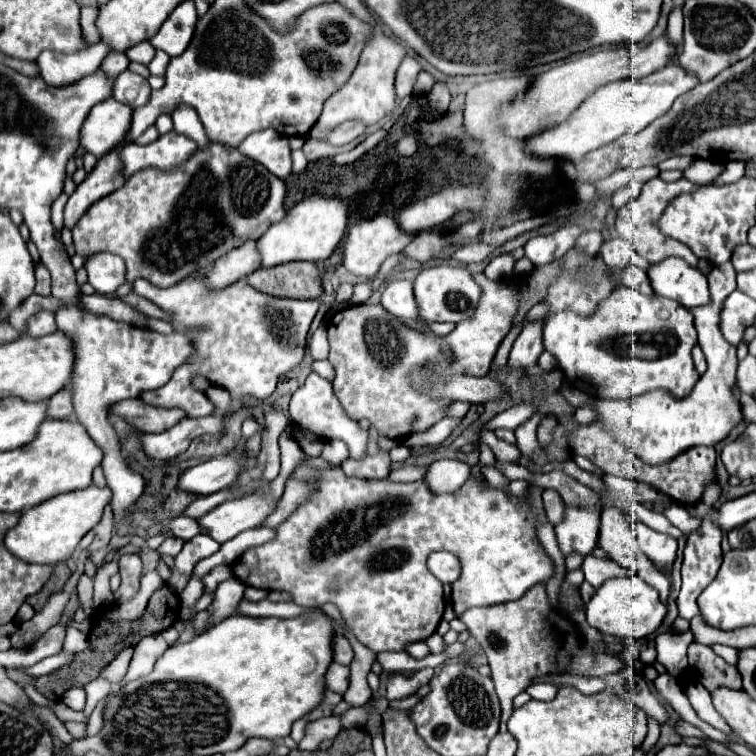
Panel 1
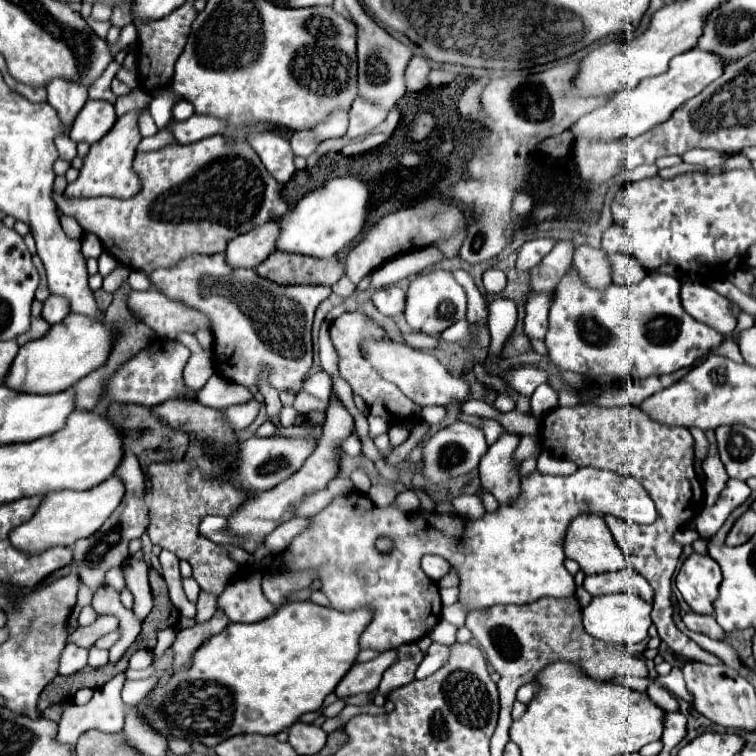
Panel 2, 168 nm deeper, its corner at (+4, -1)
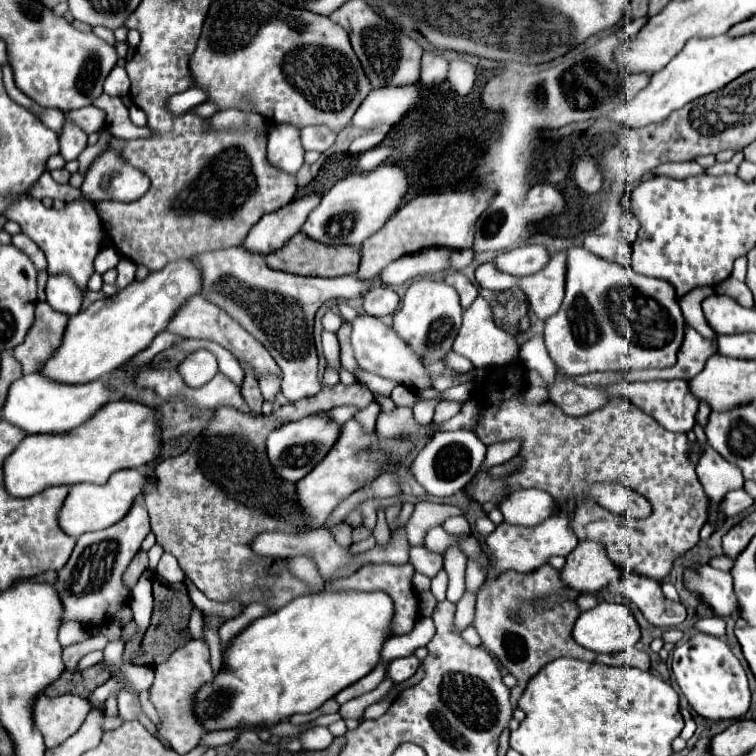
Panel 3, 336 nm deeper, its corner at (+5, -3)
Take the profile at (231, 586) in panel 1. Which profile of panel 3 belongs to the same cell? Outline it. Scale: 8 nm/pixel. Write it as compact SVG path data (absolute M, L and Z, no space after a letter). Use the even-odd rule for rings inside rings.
M203 639L187 641L183 647L175 649L165 663L155 667L155 681L149 689L149 699L161 717L161 725L157 729L179 755L189 753L205 733L201 723L193 717L191 707L193 707L193 693L211 679L213 679L213 669L209 665L209 647Z

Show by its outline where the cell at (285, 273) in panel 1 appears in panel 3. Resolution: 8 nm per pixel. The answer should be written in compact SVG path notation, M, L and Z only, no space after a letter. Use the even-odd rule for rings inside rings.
M297 233L291 237L281 249L269 253L265 257L267 265L271 269L281 269L293 275L305 275L305 277L339 277L339 275L351 275L359 267L359 249L353 245L337 245L337 247L327 247L323 243L307 239L303 233Z

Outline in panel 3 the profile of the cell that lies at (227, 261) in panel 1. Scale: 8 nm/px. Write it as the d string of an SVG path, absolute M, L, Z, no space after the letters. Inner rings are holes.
M321 195L303 197L291 201L279 211L263 215L261 221L245 237L243 241L245 249L253 249L255 253L265 253L265 255L281 249L301 229L309 211L319 203L319 199Z

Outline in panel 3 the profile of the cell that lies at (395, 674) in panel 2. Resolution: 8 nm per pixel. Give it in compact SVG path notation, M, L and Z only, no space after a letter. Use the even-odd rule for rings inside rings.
M415 655L393 659L387 667L387 675L393 683L401 683L401 681L407 681L409 677L413 677L417 667L419 667L419 659Z

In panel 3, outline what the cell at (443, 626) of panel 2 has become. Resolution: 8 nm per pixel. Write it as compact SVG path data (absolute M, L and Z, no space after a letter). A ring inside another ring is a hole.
M465 593L461 597L461 601L457 603L457 613L455 613L455 631L461 633L463 629L467 629L473 623L473 615L475 615L475 595Z

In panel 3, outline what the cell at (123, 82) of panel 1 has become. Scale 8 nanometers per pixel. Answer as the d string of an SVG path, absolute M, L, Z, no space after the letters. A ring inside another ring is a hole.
M115 67L105 79L105 93L111 97L125 97L129 93L129 77L125 67Z

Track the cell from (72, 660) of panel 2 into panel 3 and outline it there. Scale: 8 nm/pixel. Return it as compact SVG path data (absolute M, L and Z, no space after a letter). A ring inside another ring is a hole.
M93 651L93 653L87 653L79 663L77 663L77 667L75 667L75 671L83 671L83 669L87 669L87 667L93 667L93 665L97 665L99 661L103 659L103 653L101 651Z

